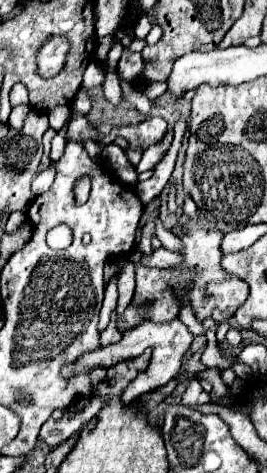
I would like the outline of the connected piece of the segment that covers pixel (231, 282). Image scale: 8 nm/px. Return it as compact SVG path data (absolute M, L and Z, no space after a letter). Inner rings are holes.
M181 214L177 220L177 226L183 228L183 234L179 234L179 240L183 242L183 262L175 268L145 268L137 266L137 286L133 302L127 306L127 310L117 318L117 330L121 334L129 332L131 328L137 328L143 320L151 322L171 322L179 316L181 302L189 302L195 318L203 322L205 318L213 318L215 322L221 322L225 318L231 318L235 308L243 304L247 298L247 284L241 282L237 276L223 272L221 268L221 230L211 230L211 224L201 218L193 220L187 214ZM139 306L147 306L145 314L139 314Z

